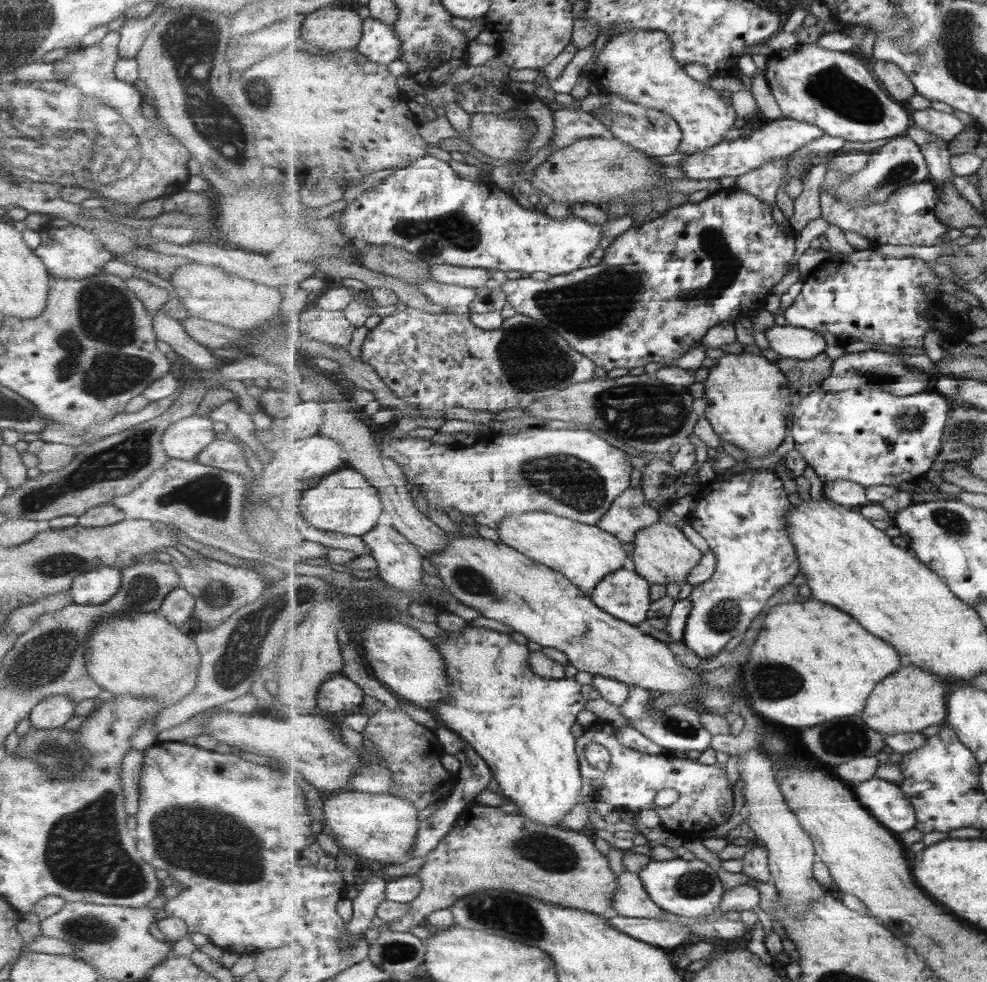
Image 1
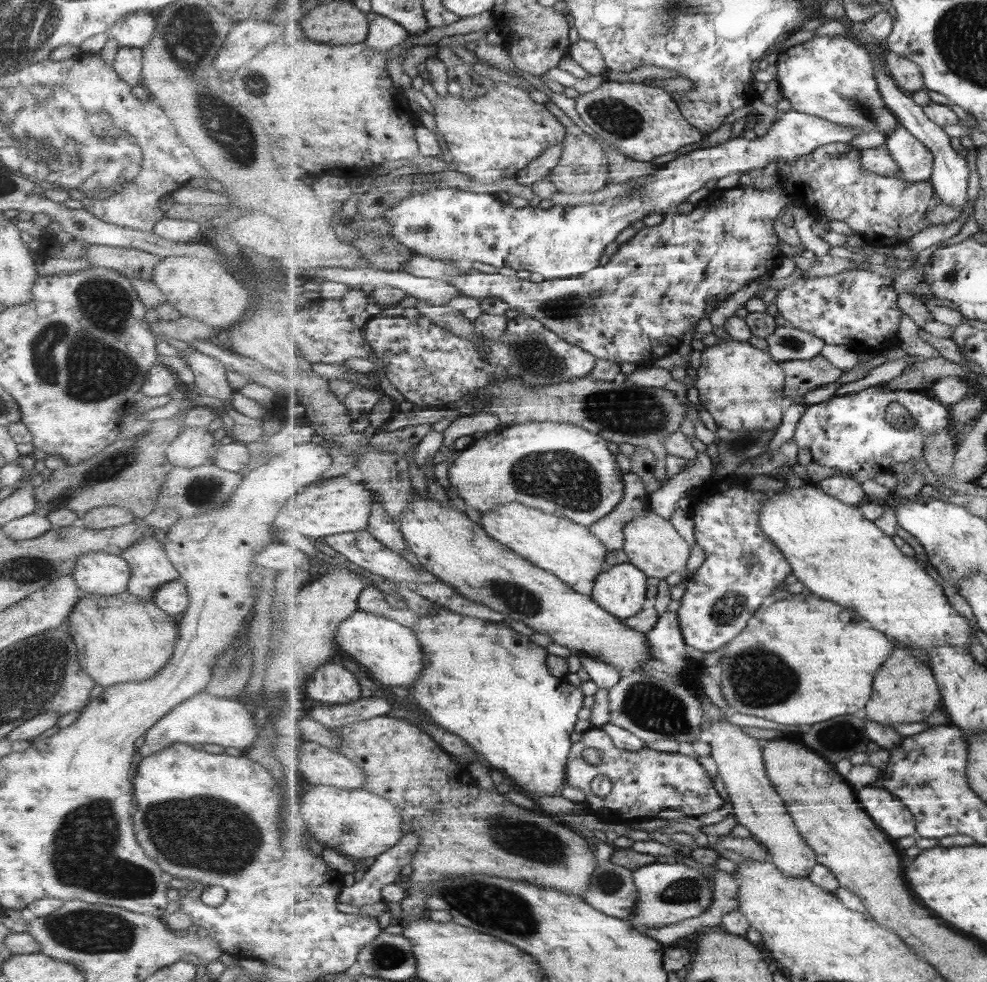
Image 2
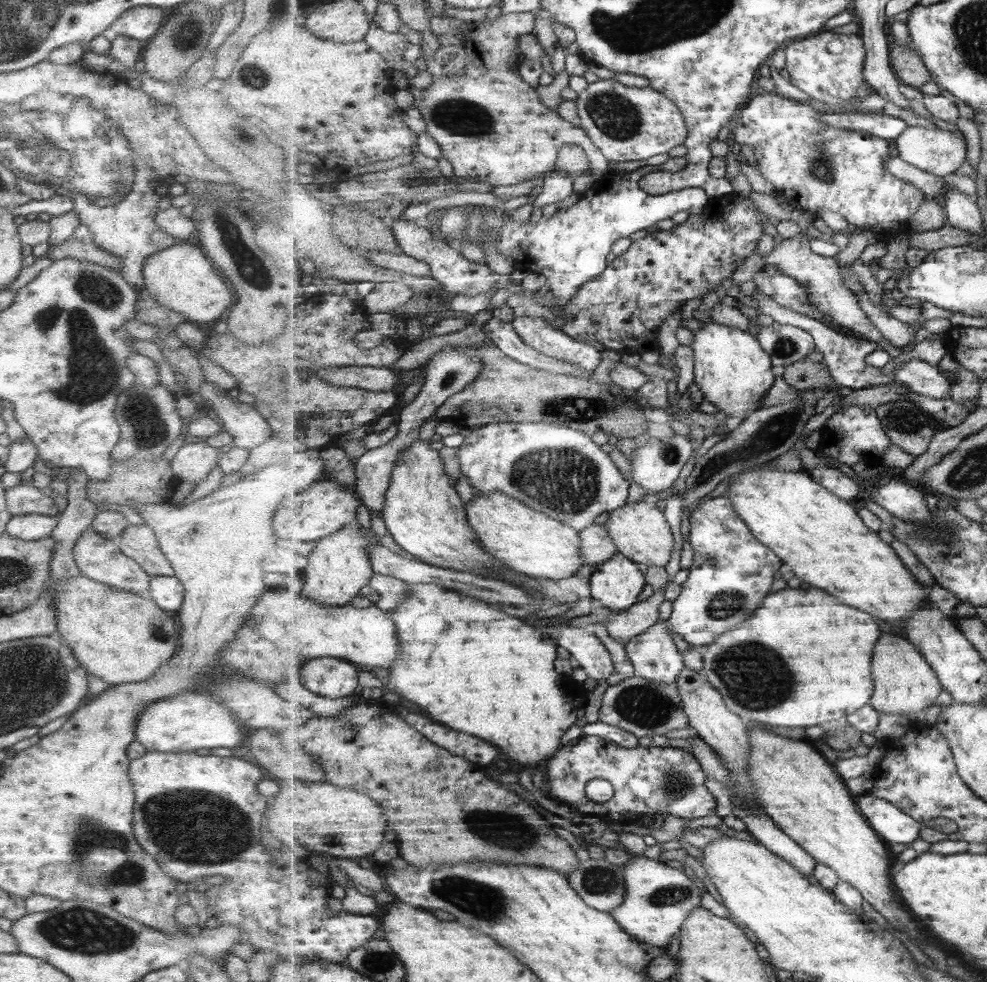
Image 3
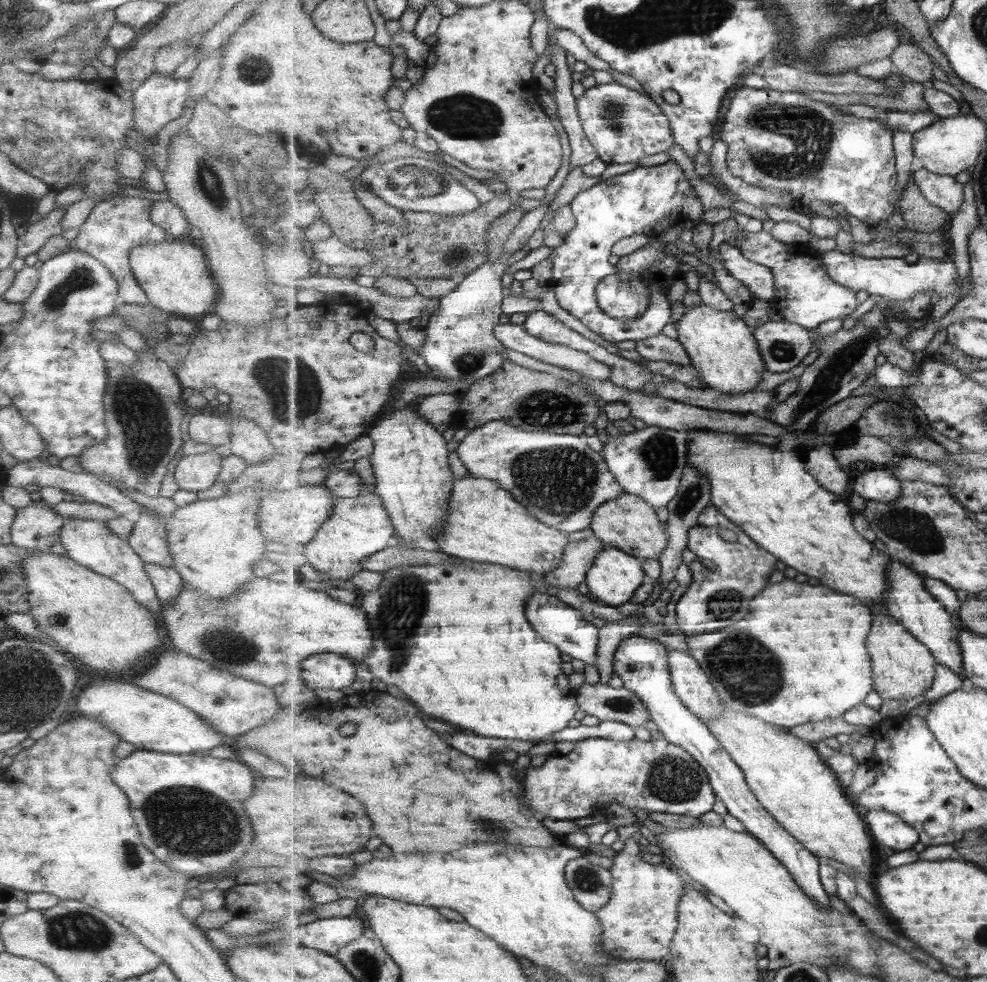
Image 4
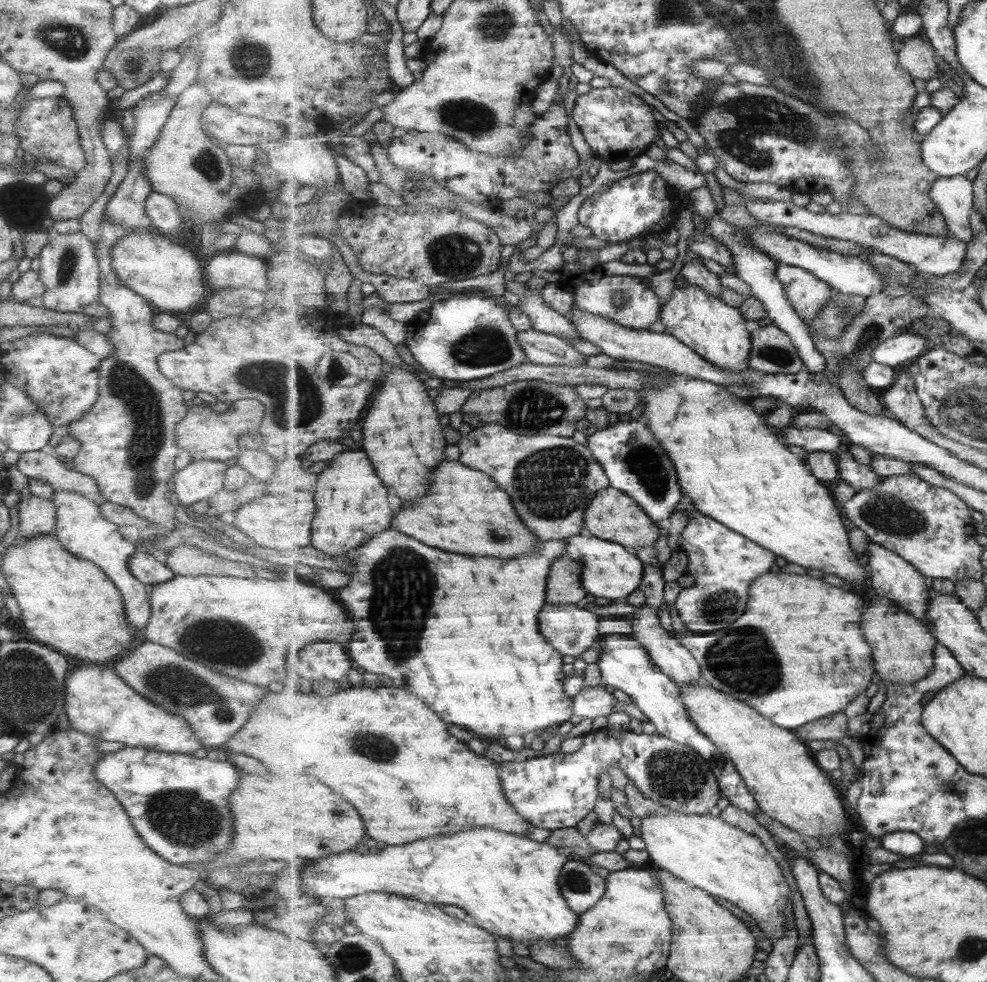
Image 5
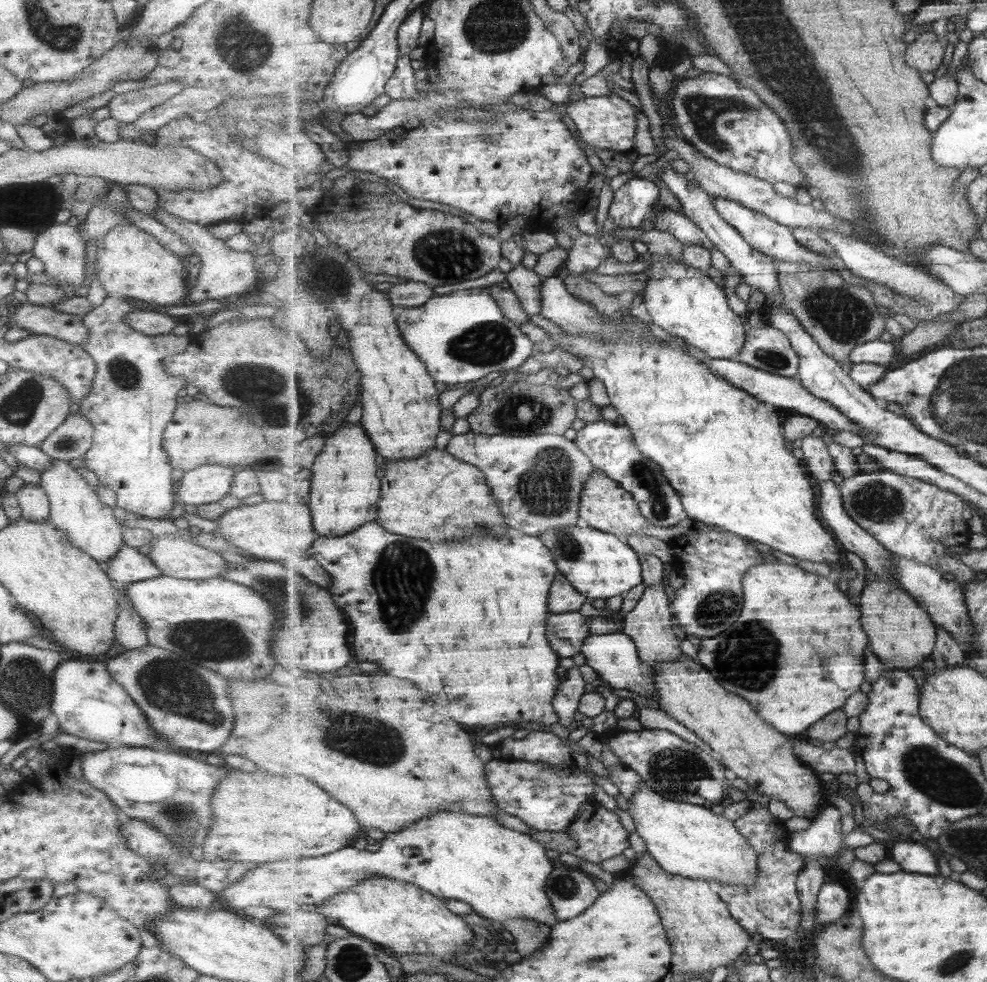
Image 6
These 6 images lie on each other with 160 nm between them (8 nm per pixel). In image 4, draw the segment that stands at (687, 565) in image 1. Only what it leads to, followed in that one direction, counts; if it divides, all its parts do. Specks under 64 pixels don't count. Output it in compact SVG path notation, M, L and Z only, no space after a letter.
M625 493L623 496L602 504L596 511L590 524L597 535L608 548L618 547L631 556L644 560L659 559L668 547L668 532L666 524L661 522L657 507L647 502L642 496Z

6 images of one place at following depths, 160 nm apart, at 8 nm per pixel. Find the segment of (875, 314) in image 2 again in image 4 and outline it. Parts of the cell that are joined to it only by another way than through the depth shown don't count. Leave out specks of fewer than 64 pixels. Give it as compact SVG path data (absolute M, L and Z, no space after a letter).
M725 241L719 245L719 251L726 270L749 287L753 299L772 301L775 298L775 273L770 268L747 260L735 243Z

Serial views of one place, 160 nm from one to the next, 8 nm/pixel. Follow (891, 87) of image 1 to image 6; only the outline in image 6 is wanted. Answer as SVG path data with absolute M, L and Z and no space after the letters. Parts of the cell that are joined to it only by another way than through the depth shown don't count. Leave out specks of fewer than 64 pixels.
M930 29L921 33L909 46L907 56L913 68L924 72L935 72L945 58L945 40Z

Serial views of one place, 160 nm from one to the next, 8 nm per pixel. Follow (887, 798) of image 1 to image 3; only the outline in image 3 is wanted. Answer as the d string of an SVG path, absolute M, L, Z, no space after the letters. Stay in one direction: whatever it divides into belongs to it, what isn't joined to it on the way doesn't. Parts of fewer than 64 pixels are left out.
M873 793L861 794L859 804L868 821L886 842L911 844L920 838L923 824L899 805L879 798Z

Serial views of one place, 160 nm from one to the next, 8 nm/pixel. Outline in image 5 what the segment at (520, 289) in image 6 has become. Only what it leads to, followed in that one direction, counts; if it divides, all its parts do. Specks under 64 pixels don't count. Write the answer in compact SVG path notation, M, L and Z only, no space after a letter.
M529 290L530 293L523 299L519 299L517 308L526 312L532 320L533 329L547 334L554 334L559 338L570 340L581 338L581 333L577 327L571 323L571 319L566 318L551 309L543 301L543 296L538 290Z

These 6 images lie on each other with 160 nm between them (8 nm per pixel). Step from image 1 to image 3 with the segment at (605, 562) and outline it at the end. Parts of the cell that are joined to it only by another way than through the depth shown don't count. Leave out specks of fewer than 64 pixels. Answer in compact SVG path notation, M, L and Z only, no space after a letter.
M476 491L474 496L473 500L466 503L467 516L482 545L491 556L501 561L502 567L511 568L517 573L534 578L557 581L569 578L581 570L584 559L580 553L582 540L580 531L576 528L547 516L544 512L531 508L524 501L517 500L501 491L493 491L489 494Z

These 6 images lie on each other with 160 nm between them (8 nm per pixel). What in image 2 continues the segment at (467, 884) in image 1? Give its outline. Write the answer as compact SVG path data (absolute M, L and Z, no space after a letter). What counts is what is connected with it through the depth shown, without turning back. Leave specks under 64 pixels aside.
M387 714L331 730L344 739L338 752L351 758L366 772L368 782L364 789L397 804L403 810L405 824L413 824L415 832L420 836L419 849L415 858L412 858L413 871L410 875L417 887L409 890L407 898L400 902L402 917L424 918L430 910L427 902L430 895L429 882L436 882L446 876L505 876L582 898L590 889L592 874L601 861L597 860L593 844L587 838L547 813L541 815L511 803L499 791L479 789L477 781L469 775L466 767L457 764L453 756L433 740L427 731L409 722L409 718Z

